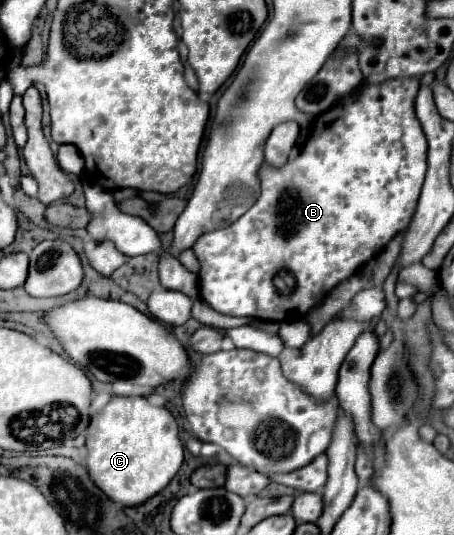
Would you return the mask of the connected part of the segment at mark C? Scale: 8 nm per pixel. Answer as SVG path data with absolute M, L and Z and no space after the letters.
M112 397L92 419L86 439L86 467L90 479L120 507L138 507L166 489L180 471L184 447L170 411L154 407L146 397Z

